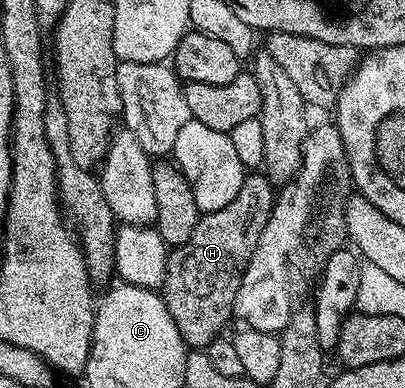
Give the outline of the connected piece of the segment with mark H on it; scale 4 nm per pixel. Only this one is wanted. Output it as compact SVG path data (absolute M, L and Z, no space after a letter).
M252 171L247 174L245 181L242 183L241 190L238 191L238 195L232 202L227 203L226 207L222 207L221 210L215 210L213 213L204 213L200 218L200 222L194 227L194 231L190 235L190 239L185 245L177 245L168 254L168 266L165 269L165 277L162 286L162 296L166 307L170 311L170 315L173 316L174 323L177 324L178 331L181 332L181 337L188 347L193 350L203 350L211 341L217 340L221 336L220 333L224 329L224 324L228 320L233 320L234 314L232 308L234 307L234 299L238 295L238 287L242 283L242 275L246 271L246 267L250 263L250 259L254 255L254 247L258 247L258 239L262 235L262 231L266 227L268 222L268 216L272 214L272 207L274 204L274 185L269 181L267 176L260 171Z

